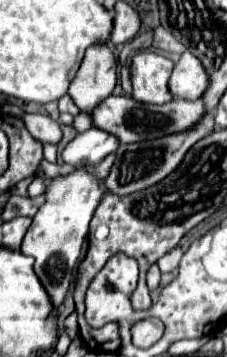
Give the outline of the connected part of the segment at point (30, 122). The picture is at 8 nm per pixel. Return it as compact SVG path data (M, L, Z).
M24 113L24 123L26 123L26 129L32 133L34 139L42 141L42 143L58 143L62 139L62 133L60 133L60 127L56 121L52 121L50 117L46 115L40 115L40 113Z

